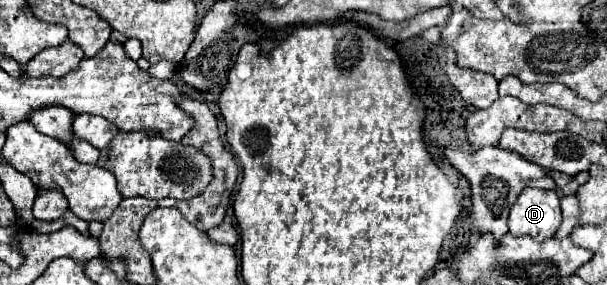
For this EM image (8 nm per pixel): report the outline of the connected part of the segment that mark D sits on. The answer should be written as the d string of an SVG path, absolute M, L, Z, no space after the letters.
M533 187L523 189L511 207L507 225L511 235L531 235L535 241L553 237L561 225L559 195Z

